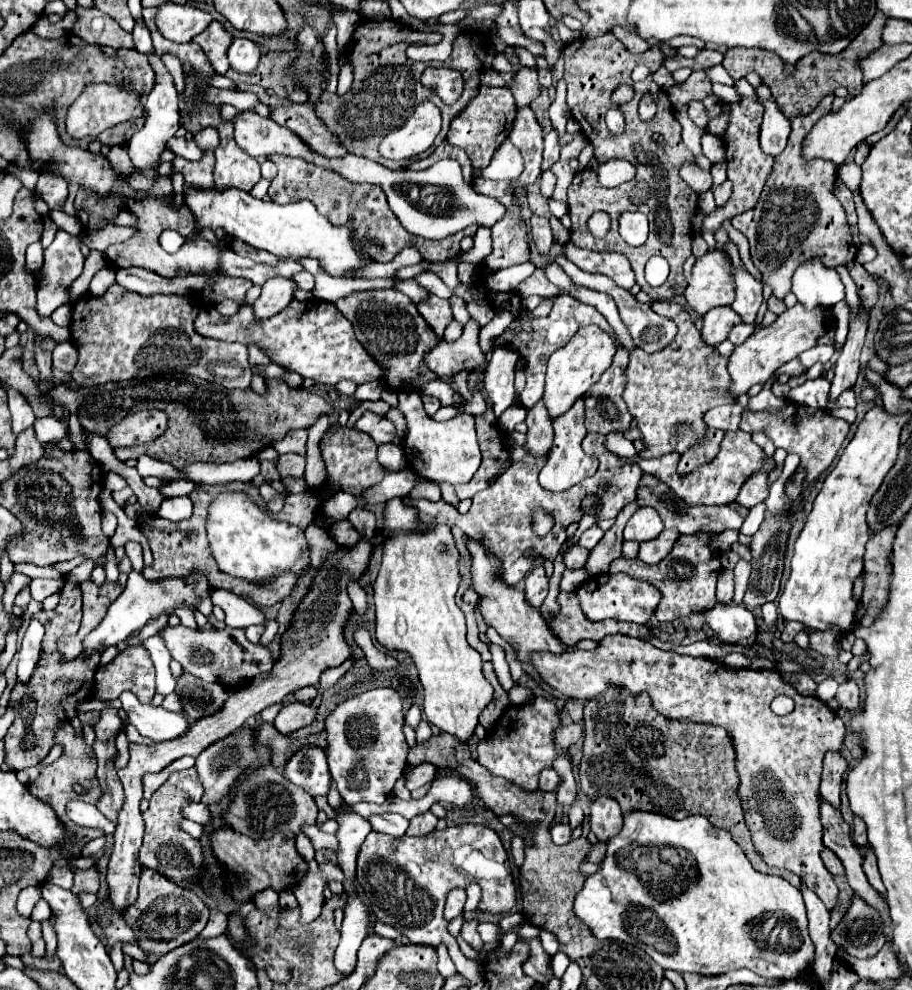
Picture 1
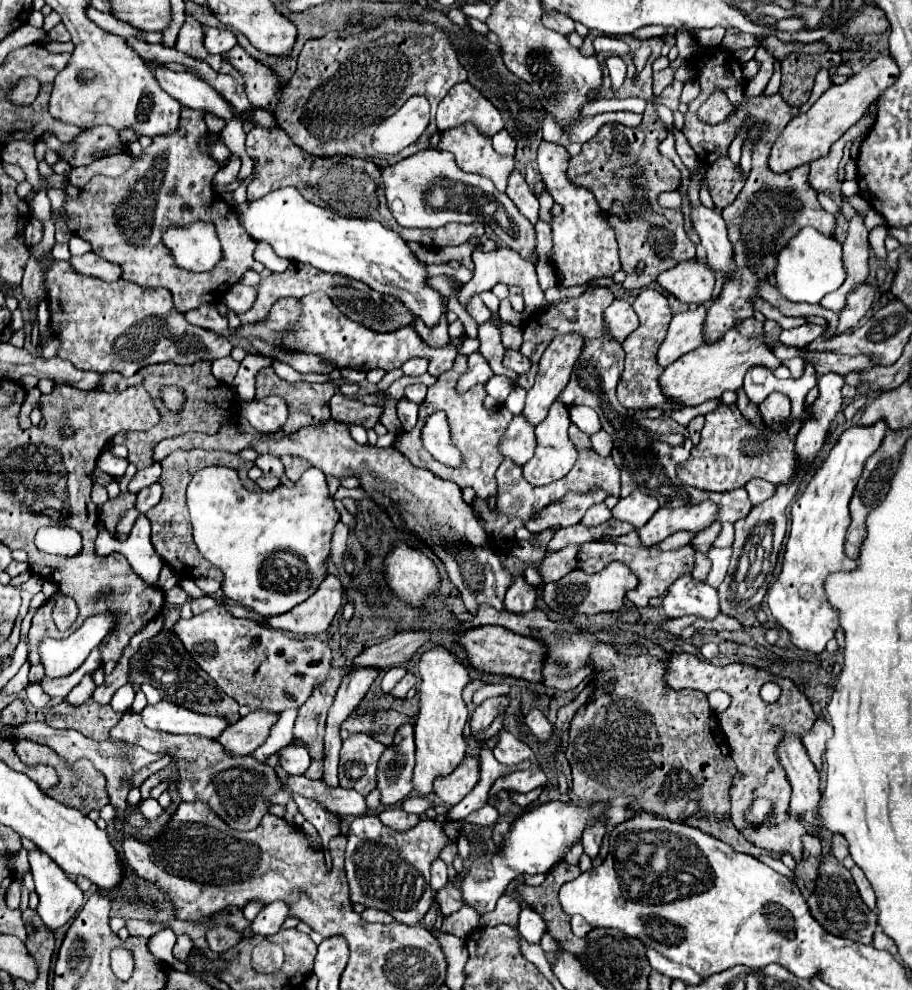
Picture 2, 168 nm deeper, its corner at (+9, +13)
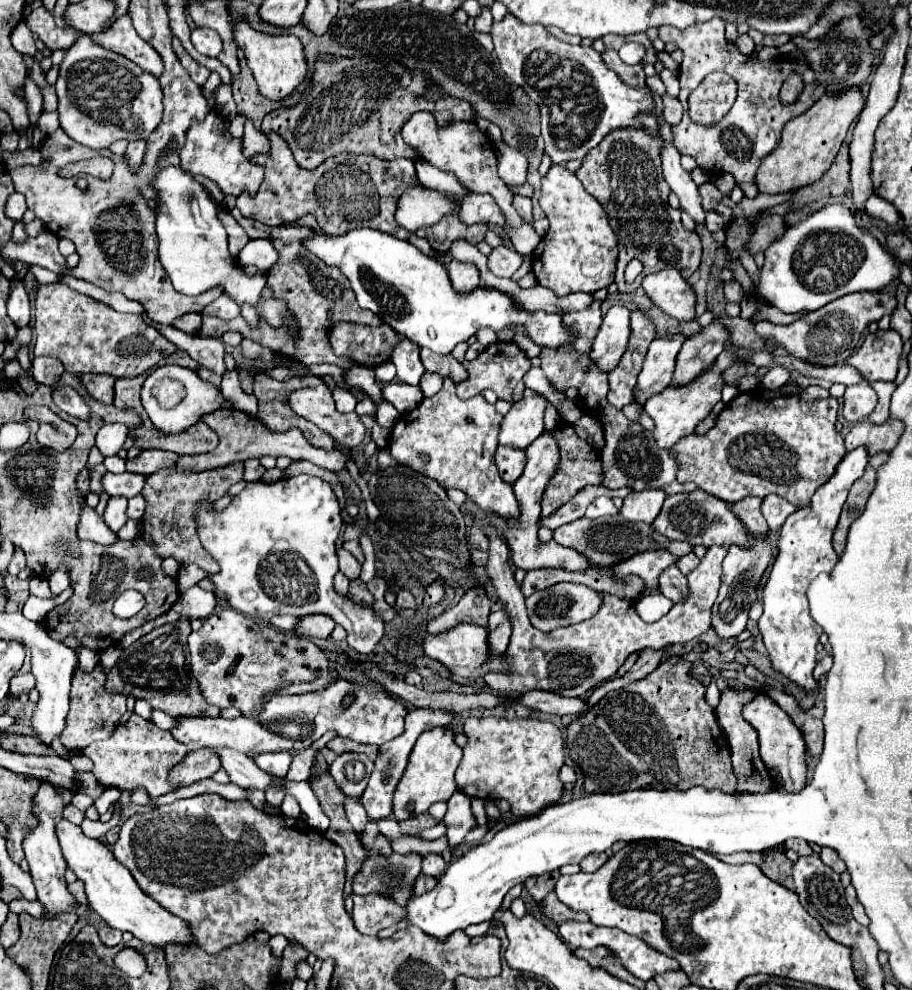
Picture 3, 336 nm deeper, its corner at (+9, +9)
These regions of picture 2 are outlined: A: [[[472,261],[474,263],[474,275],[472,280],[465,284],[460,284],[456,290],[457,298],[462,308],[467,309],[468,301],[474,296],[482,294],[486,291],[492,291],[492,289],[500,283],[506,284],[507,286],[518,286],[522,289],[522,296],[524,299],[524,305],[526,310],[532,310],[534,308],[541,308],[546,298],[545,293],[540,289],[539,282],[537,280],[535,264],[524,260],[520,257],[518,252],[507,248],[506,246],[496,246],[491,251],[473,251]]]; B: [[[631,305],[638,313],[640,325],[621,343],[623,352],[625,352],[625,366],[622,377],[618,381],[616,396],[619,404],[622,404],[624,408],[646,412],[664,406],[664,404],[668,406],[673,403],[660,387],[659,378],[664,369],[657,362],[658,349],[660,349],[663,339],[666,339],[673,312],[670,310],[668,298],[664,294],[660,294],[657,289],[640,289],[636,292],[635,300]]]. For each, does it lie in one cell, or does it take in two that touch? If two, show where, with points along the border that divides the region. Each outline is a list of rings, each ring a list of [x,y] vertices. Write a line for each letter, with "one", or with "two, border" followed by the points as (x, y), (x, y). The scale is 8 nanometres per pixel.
A: one
B: one

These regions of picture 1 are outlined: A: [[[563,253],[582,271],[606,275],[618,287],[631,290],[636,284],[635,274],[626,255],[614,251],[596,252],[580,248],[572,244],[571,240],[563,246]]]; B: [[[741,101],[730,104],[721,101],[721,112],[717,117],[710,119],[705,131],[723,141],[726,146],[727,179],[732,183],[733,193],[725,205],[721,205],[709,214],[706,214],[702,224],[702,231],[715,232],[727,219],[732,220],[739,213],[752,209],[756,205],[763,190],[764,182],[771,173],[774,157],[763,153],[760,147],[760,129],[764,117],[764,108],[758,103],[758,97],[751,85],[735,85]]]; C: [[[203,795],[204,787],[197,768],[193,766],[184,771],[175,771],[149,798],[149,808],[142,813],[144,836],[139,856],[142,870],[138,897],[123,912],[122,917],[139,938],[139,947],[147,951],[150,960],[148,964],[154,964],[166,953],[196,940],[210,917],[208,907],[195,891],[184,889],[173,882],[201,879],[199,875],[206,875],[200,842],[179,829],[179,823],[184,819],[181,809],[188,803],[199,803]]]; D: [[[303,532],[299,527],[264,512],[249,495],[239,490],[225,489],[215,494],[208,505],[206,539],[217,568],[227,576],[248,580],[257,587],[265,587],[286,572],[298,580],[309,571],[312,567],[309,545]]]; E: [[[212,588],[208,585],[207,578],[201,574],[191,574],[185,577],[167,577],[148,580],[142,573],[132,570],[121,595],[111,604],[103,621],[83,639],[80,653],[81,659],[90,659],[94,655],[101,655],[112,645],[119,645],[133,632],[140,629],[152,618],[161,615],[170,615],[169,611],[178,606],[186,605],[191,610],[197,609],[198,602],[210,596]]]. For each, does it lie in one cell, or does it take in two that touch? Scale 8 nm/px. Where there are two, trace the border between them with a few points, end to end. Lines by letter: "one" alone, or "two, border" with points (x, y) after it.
A: one
B: two, border (731, 105), (729, 107), (729, 122), (722, 139)
C: two, border (142, 868), (148, 867), (157, 870), (173, 880)
D: one
E: one

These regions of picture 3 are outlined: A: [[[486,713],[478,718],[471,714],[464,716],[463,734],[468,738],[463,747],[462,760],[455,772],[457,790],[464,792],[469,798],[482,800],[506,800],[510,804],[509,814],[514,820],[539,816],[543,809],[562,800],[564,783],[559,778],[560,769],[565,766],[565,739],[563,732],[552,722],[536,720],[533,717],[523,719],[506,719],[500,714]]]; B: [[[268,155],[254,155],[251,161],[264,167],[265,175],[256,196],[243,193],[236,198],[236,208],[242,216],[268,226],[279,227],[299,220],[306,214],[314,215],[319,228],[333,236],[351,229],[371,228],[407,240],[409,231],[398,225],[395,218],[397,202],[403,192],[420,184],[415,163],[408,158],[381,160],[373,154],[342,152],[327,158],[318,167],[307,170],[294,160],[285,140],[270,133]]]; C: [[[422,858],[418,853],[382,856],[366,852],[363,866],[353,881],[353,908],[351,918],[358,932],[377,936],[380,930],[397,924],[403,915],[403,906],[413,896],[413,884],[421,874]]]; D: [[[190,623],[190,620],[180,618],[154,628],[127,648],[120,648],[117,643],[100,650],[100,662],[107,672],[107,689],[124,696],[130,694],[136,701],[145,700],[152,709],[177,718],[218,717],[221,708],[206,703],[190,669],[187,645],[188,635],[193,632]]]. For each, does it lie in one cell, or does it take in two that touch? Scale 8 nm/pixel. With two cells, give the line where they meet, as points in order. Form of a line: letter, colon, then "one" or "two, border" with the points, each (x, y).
A: one
B: one
C: two, border (353, 895), (385, 894), (402, 907)
D: two, border (122, 649), (116, 661), (107, 673)

